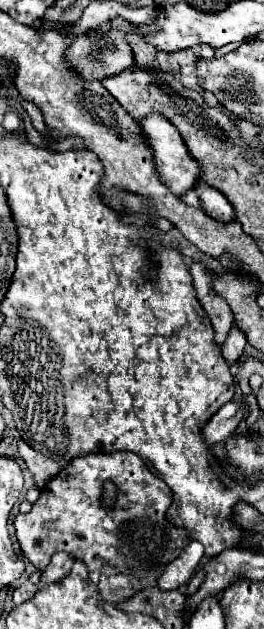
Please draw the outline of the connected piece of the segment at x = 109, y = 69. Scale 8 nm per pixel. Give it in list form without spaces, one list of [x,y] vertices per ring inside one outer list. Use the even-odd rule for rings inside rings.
[[[96,26],[96,28],[88,28],[88,30],[80,32],[66,50],[66,62],[84,82],[104,80],[104,78],[116,76],[120,72],[134,72],[134,68],[136,68],[134,52],[126,42],[124,32],[116,26],[110,26],[108,30],[102,30],[100,26]]]

